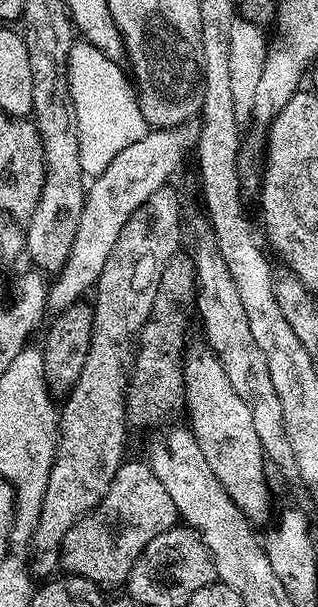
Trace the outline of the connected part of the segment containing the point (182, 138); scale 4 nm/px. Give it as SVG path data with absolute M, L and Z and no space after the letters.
M200 116L189 118L179 127L152 128L113 157L107 169L88 184L70 253L54 278L56 281L50 284L46 303L50 310L59 312L69 308L84 298L83 293L90 292L96 286L103 265L127 219L152 193L170 182L169 177L180 167L183 155L196 150L201 133Z

